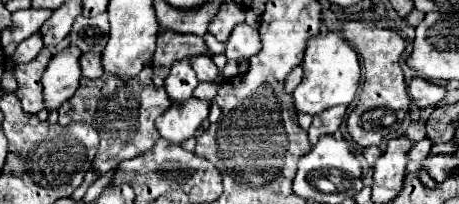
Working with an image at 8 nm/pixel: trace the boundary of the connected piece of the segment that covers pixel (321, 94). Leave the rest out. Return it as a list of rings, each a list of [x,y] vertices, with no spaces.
[[[327,33],[317,35],[307,43],[305,59],[301,63],[303,67],[303,81],[293,91],[295,109],[297,113],[317,115],[319,111],[325,111],[335,105],[349,105],[359,89],[359,59],[353,47],[349,47],[339,35]]]

